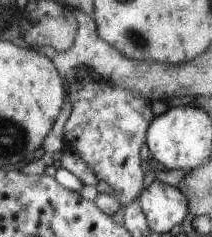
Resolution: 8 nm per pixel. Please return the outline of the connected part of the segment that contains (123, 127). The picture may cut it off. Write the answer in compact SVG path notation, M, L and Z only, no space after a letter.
M85 77L78 79L71 86L71 114L64 126L64 146L75 150L79 158L83 158L93 169L98 182L107 183L113 190L113 198L119 202L119 208L131 200L138 200L143 189L143 160L141 159L141 146L146 142L146 132L151 122L156 118L151 110L152 102L143 96L135 96L131 90L113 88L111 84L103 84Z

